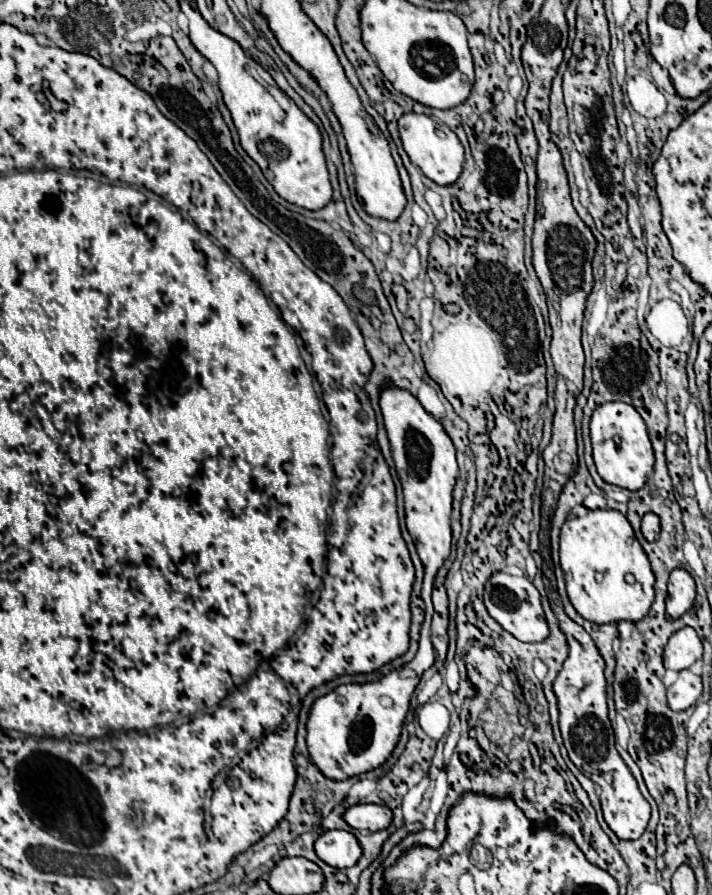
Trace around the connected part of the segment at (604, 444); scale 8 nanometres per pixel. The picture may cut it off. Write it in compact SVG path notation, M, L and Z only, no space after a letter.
M606 402L598 406L590 422L590 436L594 462L602 480L628 490L640 490L646 484L648 474L654 468L654 450L646 424L634 406L626 402Z

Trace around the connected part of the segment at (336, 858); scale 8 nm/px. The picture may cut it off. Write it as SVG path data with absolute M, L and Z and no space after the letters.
M328 830L314 844L320 860L332 868L350 868L362 858L362 846L352 832Z

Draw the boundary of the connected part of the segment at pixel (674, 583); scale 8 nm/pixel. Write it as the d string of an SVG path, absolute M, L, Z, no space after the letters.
M684 568L672 570L668 580L668 600L666 600L668 616L670 618L682 616L692 606L694 596L696 596L696 588L690 572Z

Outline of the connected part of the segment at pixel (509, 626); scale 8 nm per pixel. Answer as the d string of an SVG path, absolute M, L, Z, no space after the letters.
M496 572L494 576L490 576L484 590L484 604L490 616L520 642L542 642L550 634L550 628L540 604L540 594L526 576L512 576L506 572Z

